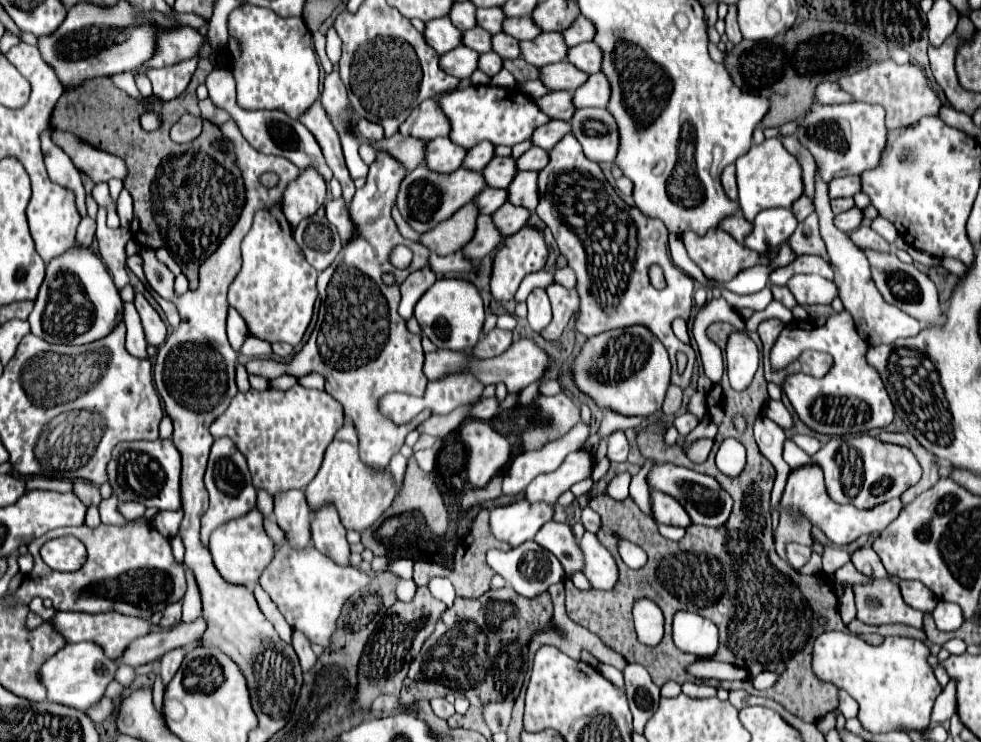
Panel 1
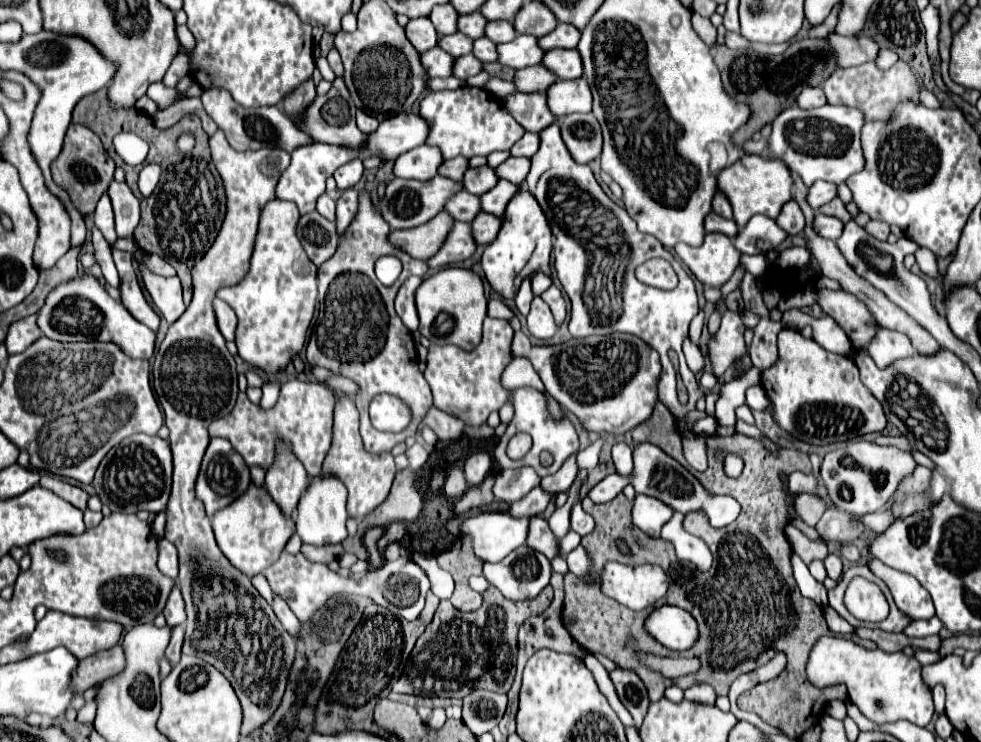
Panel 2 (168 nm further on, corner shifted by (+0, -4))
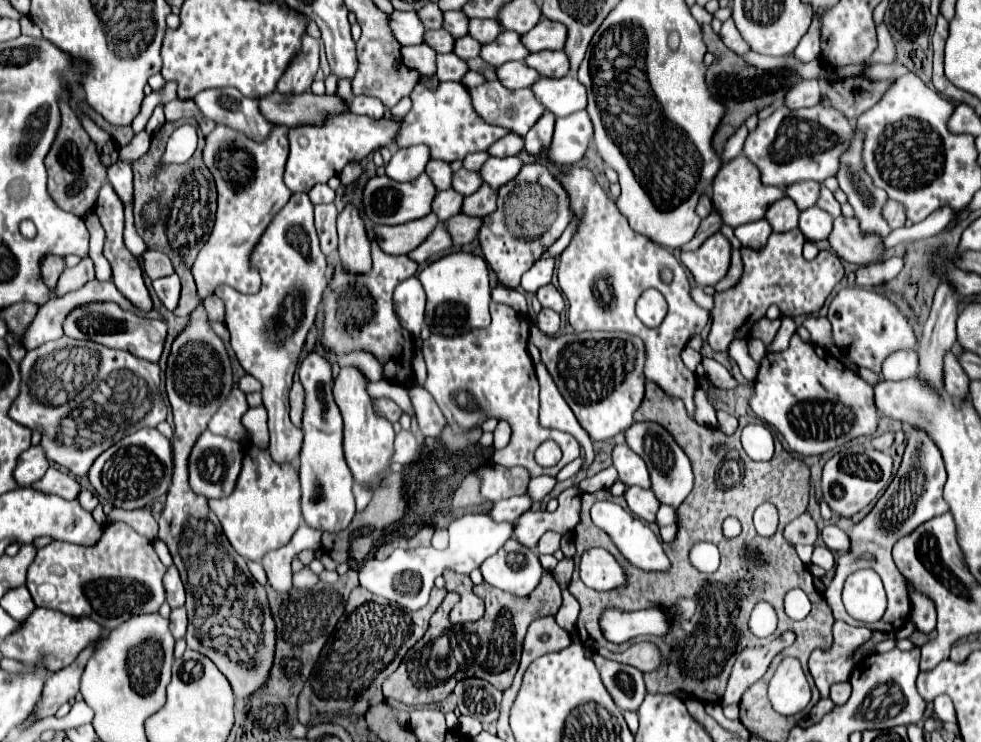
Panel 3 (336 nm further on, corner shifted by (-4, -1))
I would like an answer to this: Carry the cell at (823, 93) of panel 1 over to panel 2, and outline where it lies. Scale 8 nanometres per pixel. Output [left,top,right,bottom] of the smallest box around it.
[797,87,827,109]

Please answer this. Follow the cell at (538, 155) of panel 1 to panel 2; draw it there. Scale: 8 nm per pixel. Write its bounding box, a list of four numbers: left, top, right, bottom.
[495,157,531,183]

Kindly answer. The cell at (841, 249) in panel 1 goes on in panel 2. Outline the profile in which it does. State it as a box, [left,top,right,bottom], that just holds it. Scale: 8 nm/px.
[867,327,915,369]

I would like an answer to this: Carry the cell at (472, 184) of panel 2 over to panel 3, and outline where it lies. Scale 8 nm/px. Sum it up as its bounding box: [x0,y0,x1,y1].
[451,168,481,196]

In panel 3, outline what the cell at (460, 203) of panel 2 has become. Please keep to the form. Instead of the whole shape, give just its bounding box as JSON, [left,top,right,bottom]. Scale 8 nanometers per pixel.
[431,190,463,220]

